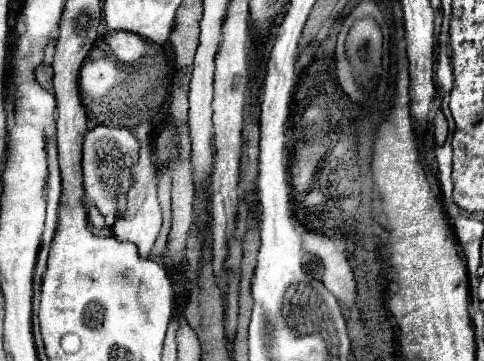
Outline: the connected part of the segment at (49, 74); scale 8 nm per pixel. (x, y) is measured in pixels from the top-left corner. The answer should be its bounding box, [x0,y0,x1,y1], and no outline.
[36,63,53,89]

